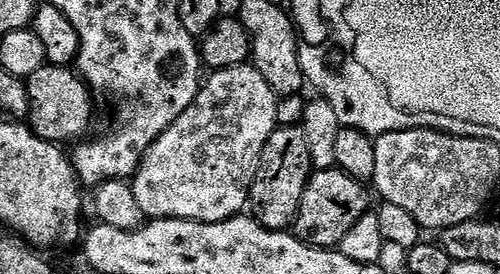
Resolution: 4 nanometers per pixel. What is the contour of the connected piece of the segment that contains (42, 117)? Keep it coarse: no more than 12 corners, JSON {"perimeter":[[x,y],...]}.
{"perimeter":[[46,63],[29,76],[27,123],[58,146],[93,120],[89,85]]}

